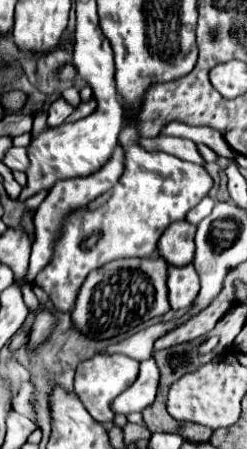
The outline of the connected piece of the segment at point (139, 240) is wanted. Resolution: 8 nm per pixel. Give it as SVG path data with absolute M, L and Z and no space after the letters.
M124 124L120 144L128 146L126 170L122 178L112 190L98 196L68 218L62 236L56 242L52 262L34 280L42 290L46 290L54 306L62 312L74 308L78 290L92 270L118 258L146 258L156 252L158 238L168 224L184 220L188 210L192 210L212 186L212 180L202 166L184 162L172 154L146 152L136 146L136 138L136 128Z

